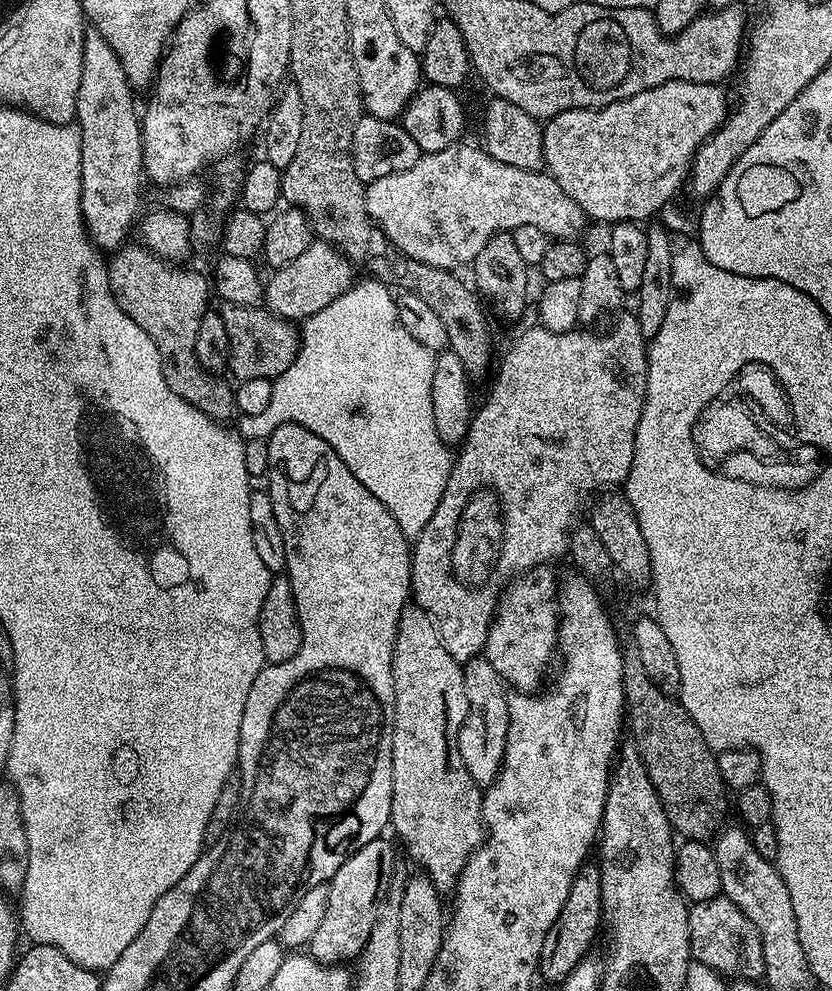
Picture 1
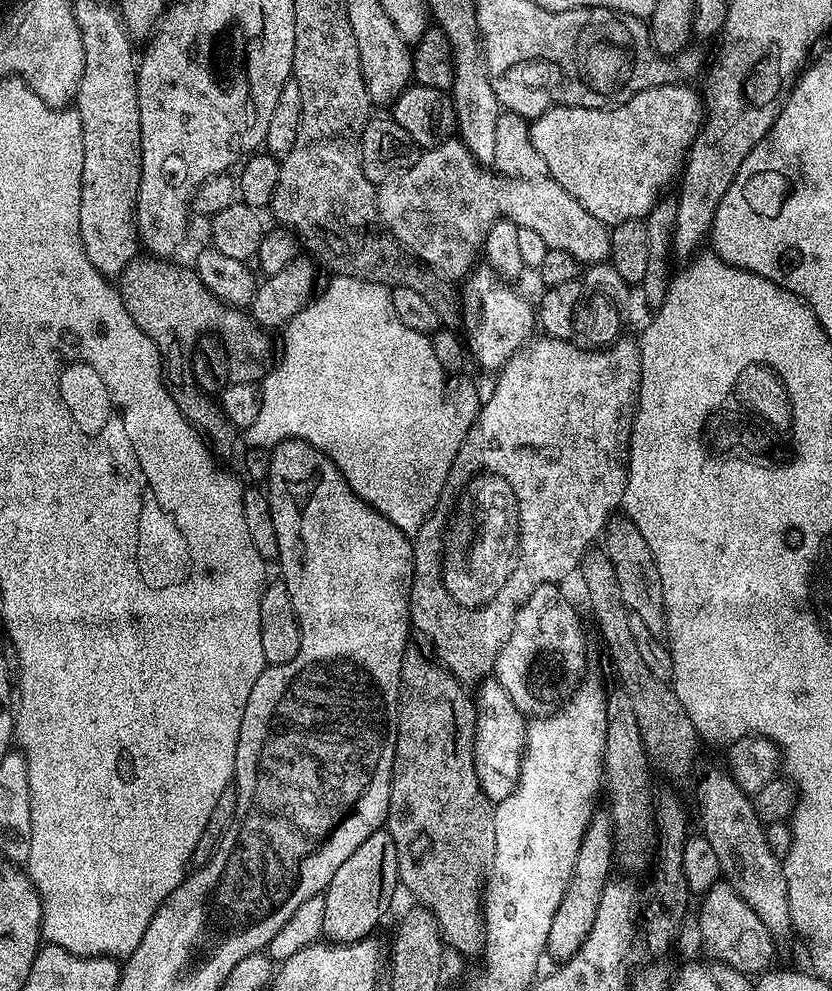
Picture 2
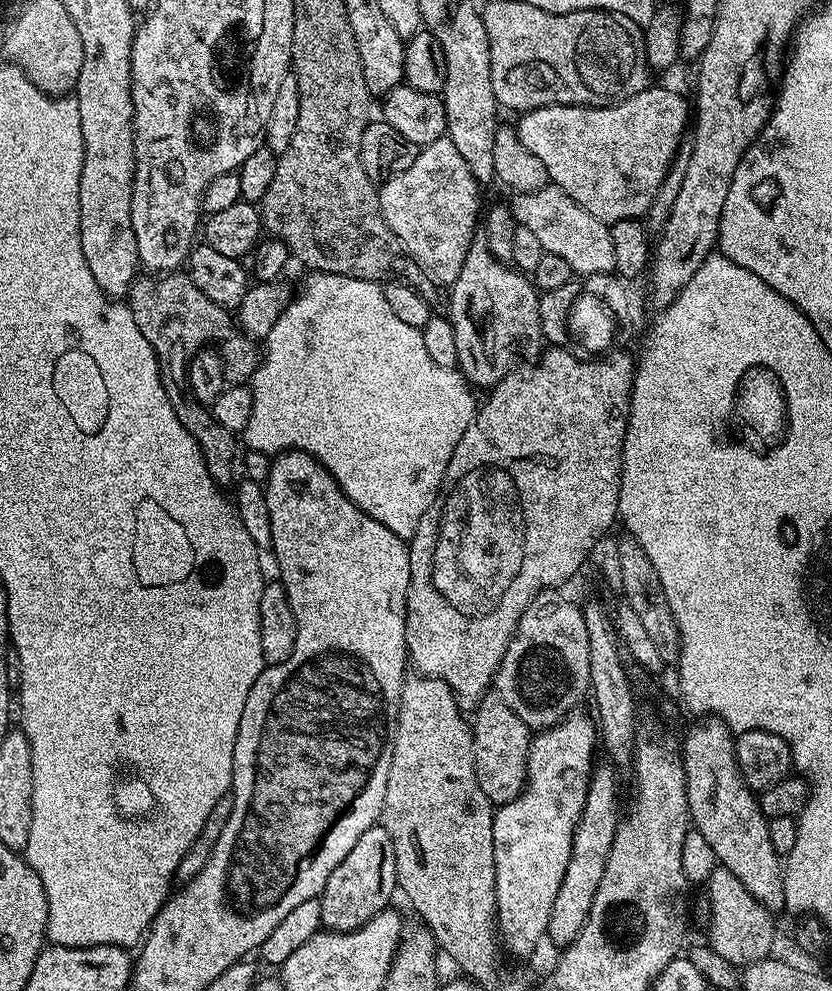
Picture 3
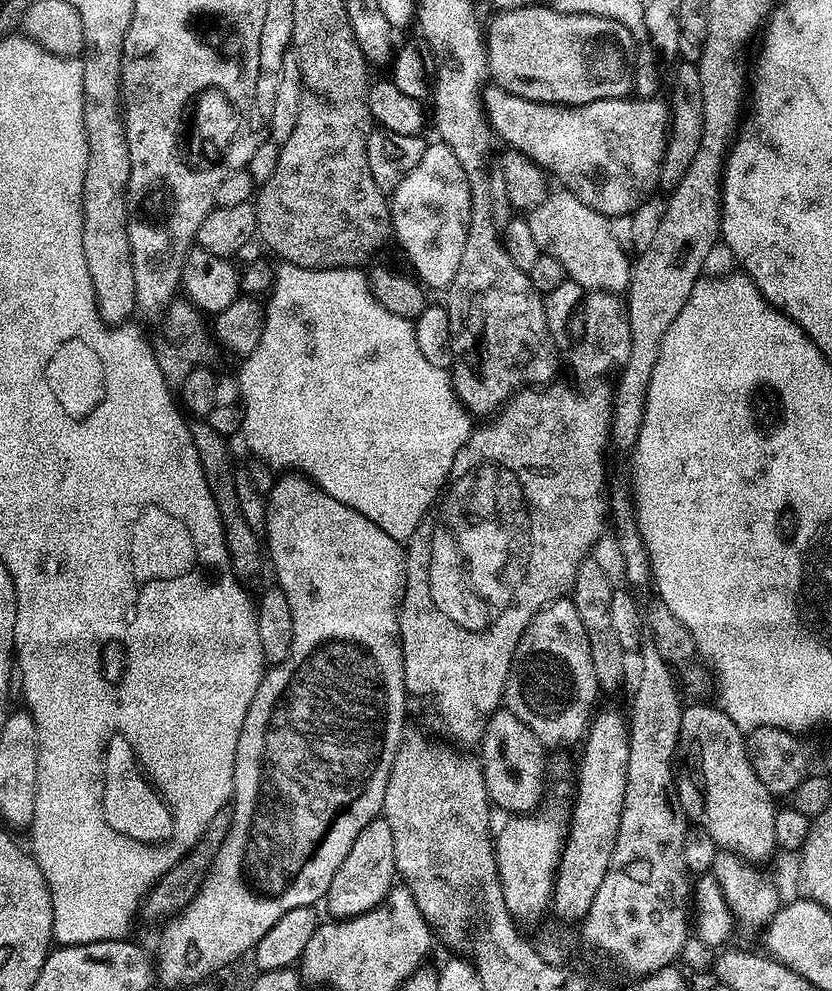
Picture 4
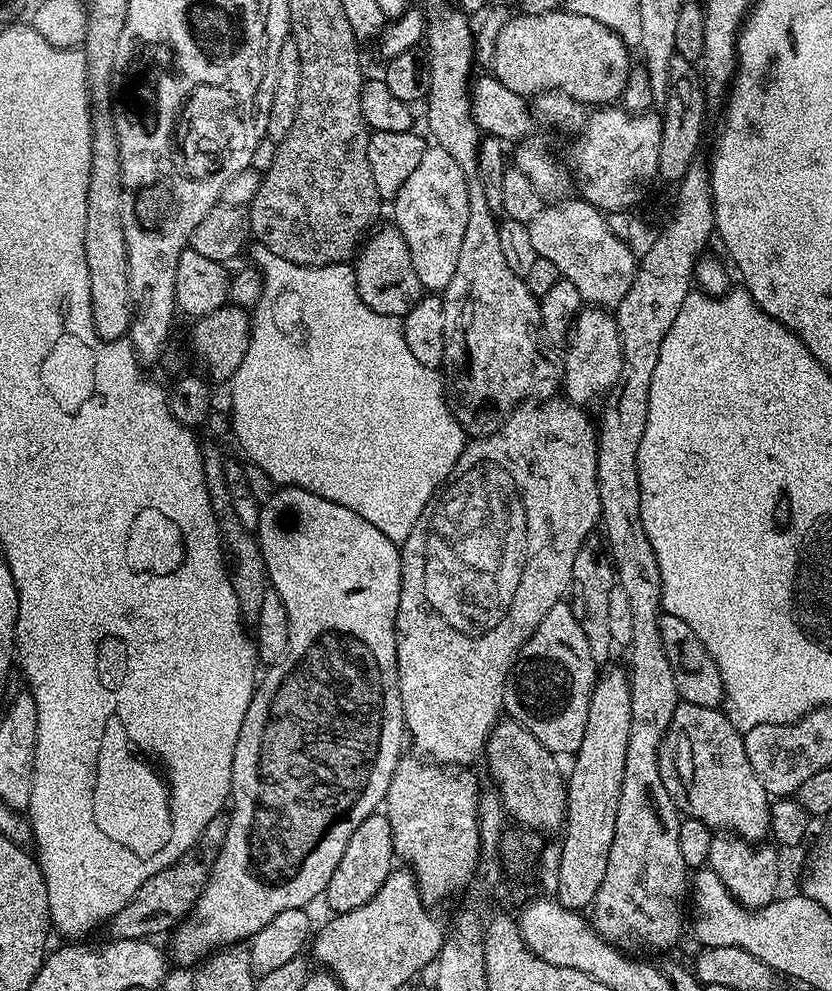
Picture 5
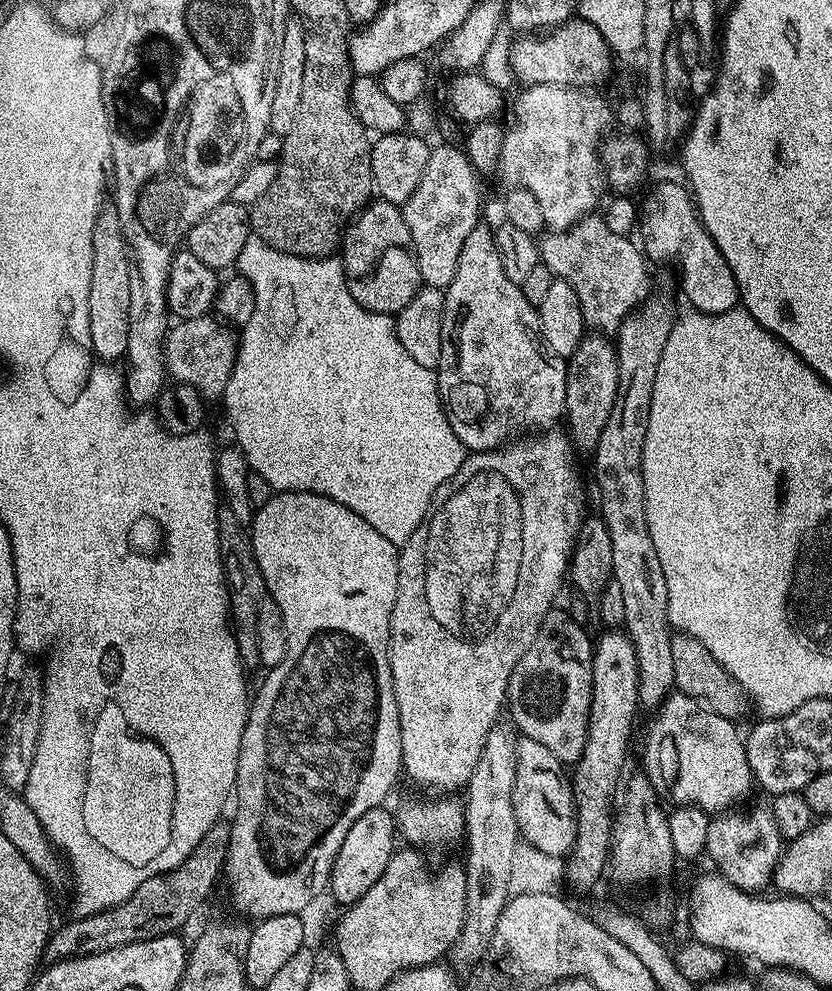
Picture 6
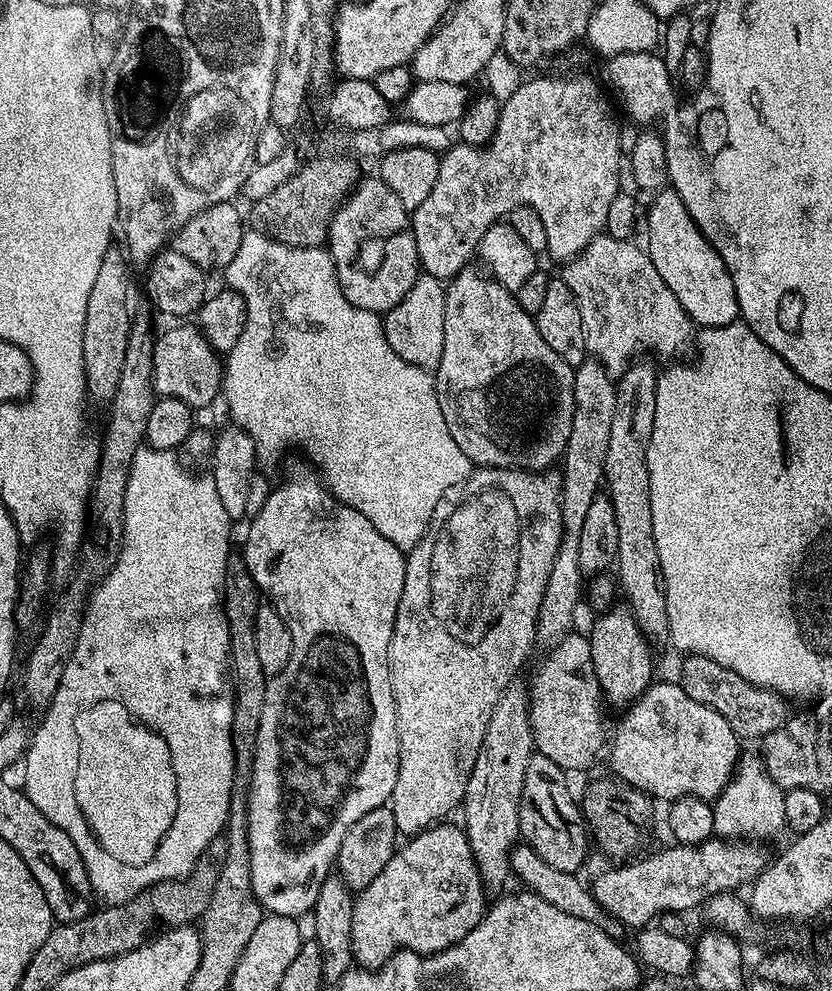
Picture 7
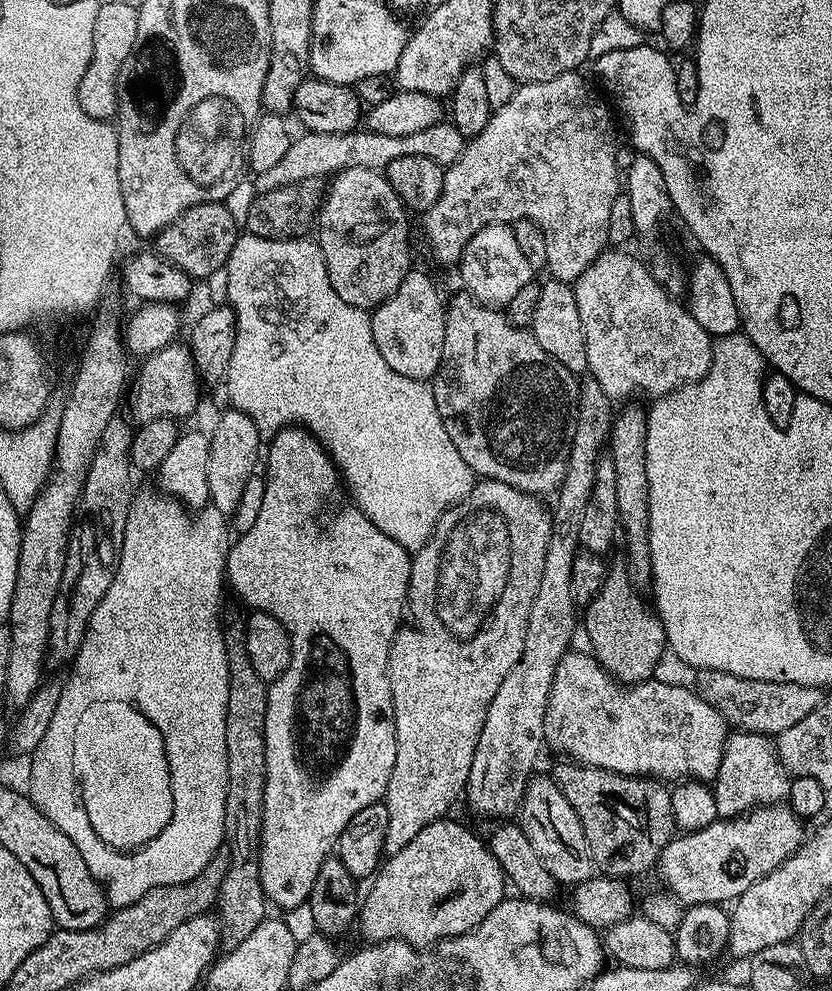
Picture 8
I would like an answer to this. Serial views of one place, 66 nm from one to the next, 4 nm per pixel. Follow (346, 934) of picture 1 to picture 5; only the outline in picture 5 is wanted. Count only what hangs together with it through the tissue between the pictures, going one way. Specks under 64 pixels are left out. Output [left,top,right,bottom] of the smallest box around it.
[323,810,394,914]

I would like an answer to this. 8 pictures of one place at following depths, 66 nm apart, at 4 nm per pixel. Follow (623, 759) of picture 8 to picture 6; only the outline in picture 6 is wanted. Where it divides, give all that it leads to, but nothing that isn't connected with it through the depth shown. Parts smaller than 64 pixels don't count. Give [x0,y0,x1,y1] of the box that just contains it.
[506,610,754,814]

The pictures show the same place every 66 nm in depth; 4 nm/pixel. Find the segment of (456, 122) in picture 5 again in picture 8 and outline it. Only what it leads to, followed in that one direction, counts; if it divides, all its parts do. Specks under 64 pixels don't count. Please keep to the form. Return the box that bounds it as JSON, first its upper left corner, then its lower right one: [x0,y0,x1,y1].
[430,290,580,498]

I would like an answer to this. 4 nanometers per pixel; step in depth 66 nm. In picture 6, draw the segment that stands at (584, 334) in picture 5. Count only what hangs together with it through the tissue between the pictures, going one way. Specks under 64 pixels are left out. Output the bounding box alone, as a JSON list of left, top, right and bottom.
[566,334,618,454]

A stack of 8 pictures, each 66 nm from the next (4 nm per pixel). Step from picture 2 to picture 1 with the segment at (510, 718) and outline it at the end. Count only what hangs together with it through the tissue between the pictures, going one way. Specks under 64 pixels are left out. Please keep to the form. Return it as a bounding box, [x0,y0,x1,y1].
[458,654,509,786]

